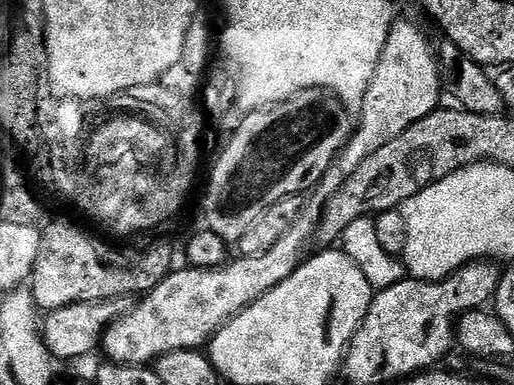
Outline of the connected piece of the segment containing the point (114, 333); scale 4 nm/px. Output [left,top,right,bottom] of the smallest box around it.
[99,18,443,366]

